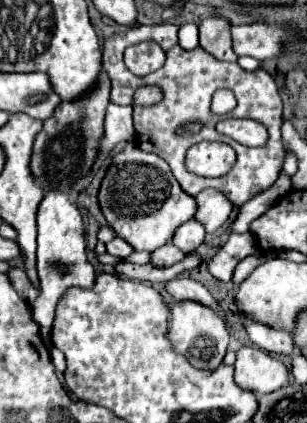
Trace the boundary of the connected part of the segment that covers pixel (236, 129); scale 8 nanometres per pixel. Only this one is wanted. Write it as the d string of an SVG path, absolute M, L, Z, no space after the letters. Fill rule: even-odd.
M225 118L219 120L217 130L229 138L233 138L235 142L243 144L243 146L263 146L269 138L267 130L255 122L255 120L239 120L239 118Z

